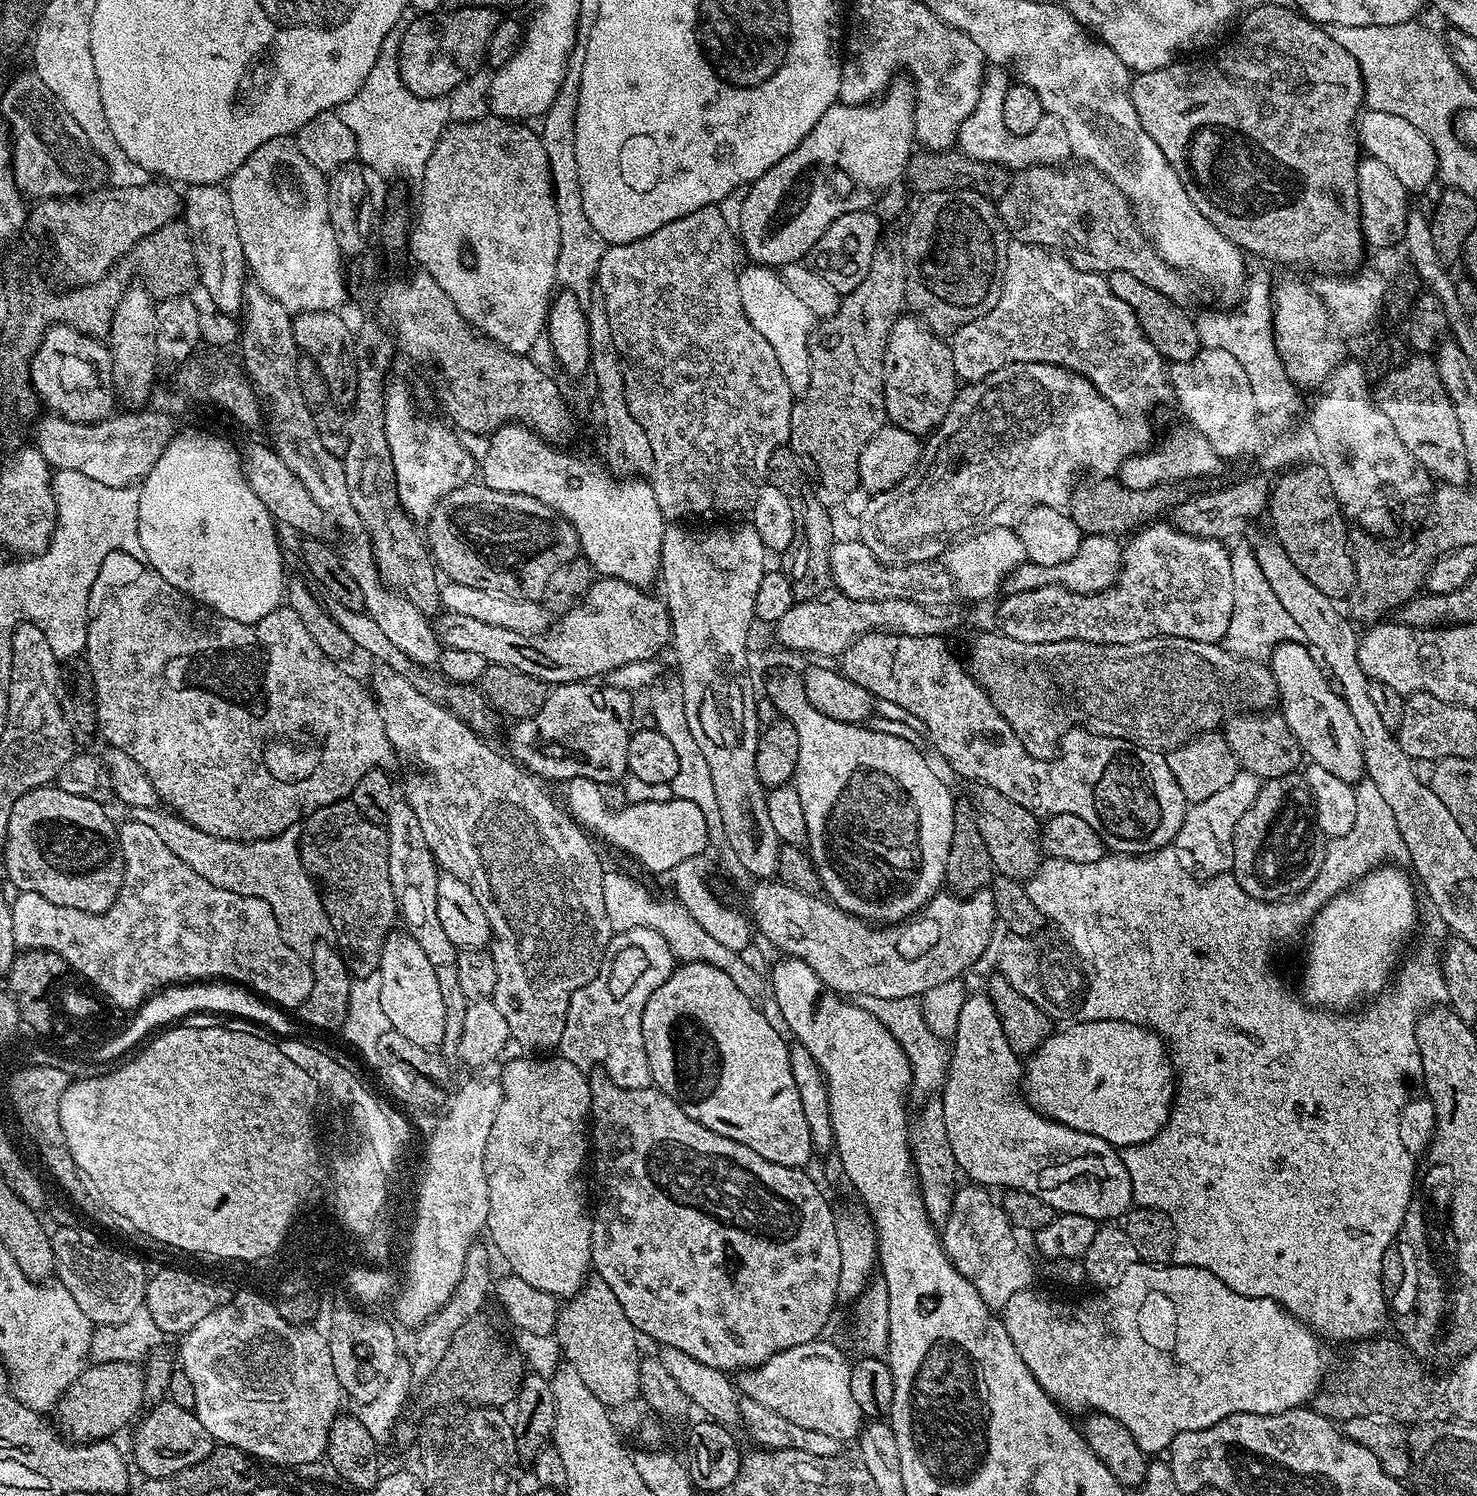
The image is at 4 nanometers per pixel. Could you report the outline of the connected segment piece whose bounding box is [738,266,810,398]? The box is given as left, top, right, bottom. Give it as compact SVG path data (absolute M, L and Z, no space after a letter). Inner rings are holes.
M748 266L745 272L743 269L738 275L738 290L742 294L742 306L746 310L746 318L750 318L754 330L758 330L758 334L762 334L762 338L766 338L766 342L770 342L775 356L778 357L778 366L782 366L782 374L786 374L786 382L790 386L793 397L804 396L810 386L810 358L807 356L807 339L792 340L793 291L786 286L783 277L772 266Z

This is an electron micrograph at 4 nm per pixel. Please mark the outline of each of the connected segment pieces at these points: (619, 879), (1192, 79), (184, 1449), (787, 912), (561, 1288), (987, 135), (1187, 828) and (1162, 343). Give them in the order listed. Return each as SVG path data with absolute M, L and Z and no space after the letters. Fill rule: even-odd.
M612 871L605 875L603 897L606 898L606 912L613 929L625 932L631 928L646 926L650 930L658 930L658 934L662 934L662 938L666 938L677 961L687 962L691 956L696 956L696 926L698 922L692 924L694 918L688 920L691 915L683 904L674 900L673 902L659 900L658 897L651 896L642 885L631 880L630 877Z
M1262 5L1260 7L1249 7L1248 10L1249 12L1244 16L1244 21L1237 26L1236 33L1221 48L1214 49L1209 56L1200 56L1197 60L1190 60L1194 58L1180 58L1171 64L1162 66L1160 69L1138 72L1131 77L1128 96L1132 99L1138 122L1142 122L1146 134L1150 134L1150 138L1158 144L1158 150L1162 150L1162 154L1166 154L1166 162L1170 162L1170 166L1174 168L1178 178L1182 180L1182 186L1186 186L1186 194L1190 194L1190 202L1194 202L1194 206L1198 206L1198 210L1202 212L1207 220L1214 226L1218 226L1218 230L1222 230L1222 234L1226 234L1226 238L1230 238L1230 242L1234 242L1245 253L1251 254L1253 252L1254 255L1261 256L1264 260L1277 260L1280 264L1301 264L1304 268L1312 267L1314 271L1320 272L1316 274L1355 273L1363 265L1360 263L1364 260L1364 248L1366 249L1364 232L1360 229L1360 198L1356 194L1356 166L1362 156L1362 148L1358 143L1357 117L1359 117L1364 104L1364 83L1362 82L1362 74L1358 70L1358 62L1354 62L1351 54L1346 50L1342 50L1342 46L1338 46L1338 42L1334 42L1332 33L1327 27L1314 23L1307 16L1301 16L1295 7Z
M167 1398L153 1403L151 1407L152 1409L148 1413L145 1411L142 1419L135 1425L136 1433L132 1436L130 1460L135 1471L137 1468L141 1472L139 1474L141 1477L153 1476L159 1480L171 1478L178 1470L194 1466L212 1453L214 1447L212 1436L206 1434L206 1426L198 1422L195 1411L174 1406L174 1402Z
M768 878L751 889L752 912L750 919L755 931L760 932L785 957L801 960L818 974L821 985L845 998L860 995L886 999L920 998L925 992L944 982L959 980L971 964L980 960L980 955L992 940L992 931L998 927L995 903L991 891L975 892L973 896L937 894L920 911L907 920L896 924L873 926L869 921L860 920L844 912L827 898L802 894L781 884L779 879Z
M552 1054L549 1060L512 1060L498 1076L502 1090L502 1102L498 1106L498 1118L494 1118L494 1126L490 1126L490 1142L486 1142L486 1186L488 1187L488 1223L487 1235L492 1235L491 1247L500 1251L500 1256L509 1264L511 1275L522 1278L522 1282L530 1282L546 1294L557 1298L571 1298L584 1287L592 1262L592 1212L590 1204L584 1201L584 1159L590 1156L590 1120L592 1095L588 1085L585 1069L574 1062L565 1060L559 1054Z
M998 90L992 96L980 96L978 106L974 106L972 113L962 122L958 137L959 151L974 158L978 162L990 162L1009 170L1031 168L1033 164L1050 164L1060 166L1064 159L1072 156L1070 137L1066 134L1066 126L1058 122L1058 118L1045 115L1030 134L1010 134L1006 130L1006 122L1002 122L1003 91Z
M1237 771L1236 776L1230 778L1230 783L1218 790L1218 794L1206 798L1206 802L1191 805L1184 815L1174 841L1175 847L1181 853L1192 852L1193 862L1209 877L1231 873L1234 862L1234 826L1238 826L1238 818L1242 818L1242 814L1254 806L1254 798L1258 798L1261 783L1260 777L1254 773Z
M1109 272L1106 279L1114 290L1114 294L1118 298L1122 298L1122 302L1126 302L1130 306L1130 310L1134 310L1140 323L1140 329L1144 331L1146 338L1150 338L1150 342L1159 350L1165 361L1185 364L1197 356L1202 345L1198 338L1196 321L1191 315L1188 317L1184 313L1187 311L1181 305L1158 294L1158 290L1150 290L1150 286L1146 286L1146 282L1138 282L1138 278L1134 278L1134 274Z

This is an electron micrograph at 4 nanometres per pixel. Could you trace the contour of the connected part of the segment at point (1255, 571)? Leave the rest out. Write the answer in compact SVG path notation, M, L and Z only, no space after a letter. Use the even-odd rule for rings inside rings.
M1242 544L1233 547L1229 551L1229 556L1233 575L1234 607L1231 611L1230 626L1227 627L1227 633L1222 641L1223 647L1231 655L1254 658L1261 655L1260 652L1264 649L1268 652L1279 643L1289 643L1299 635L1300 628L1289 618L1281 603L1269 600L1270 593L1267 585L1262 583L1255 549L1251 545L1248 547Z

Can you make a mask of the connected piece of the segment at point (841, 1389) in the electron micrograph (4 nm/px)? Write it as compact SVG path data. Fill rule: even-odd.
M817 1338L802 1346L782 1350L754 1370L741 1371L738 1388L743 1395L754 1398L754 1402L762 1402L766 1410L782 1414L782 1418L797 1426L830 1434L830 1438L838 1438L842 1442L855 1441L866 1418L858 1410L854 1394L850 1394L852 1366L838 1345L824 1339Z

